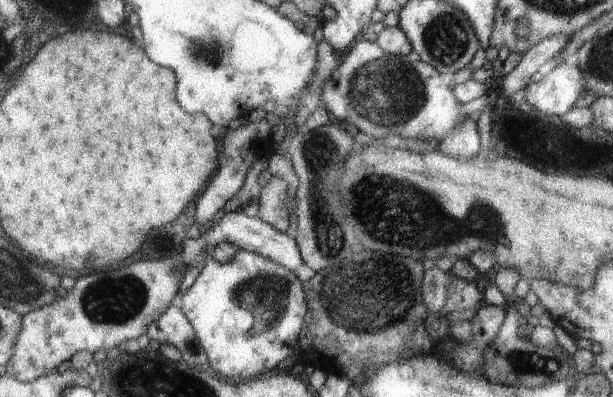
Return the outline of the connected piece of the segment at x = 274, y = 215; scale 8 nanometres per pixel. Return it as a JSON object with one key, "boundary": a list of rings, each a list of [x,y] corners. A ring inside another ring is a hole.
{"boundary":[[[272,176],[262,187],[257,202],[257,218],[271,228],[284,233],[289,226],[287,185],[278,177]]]}

